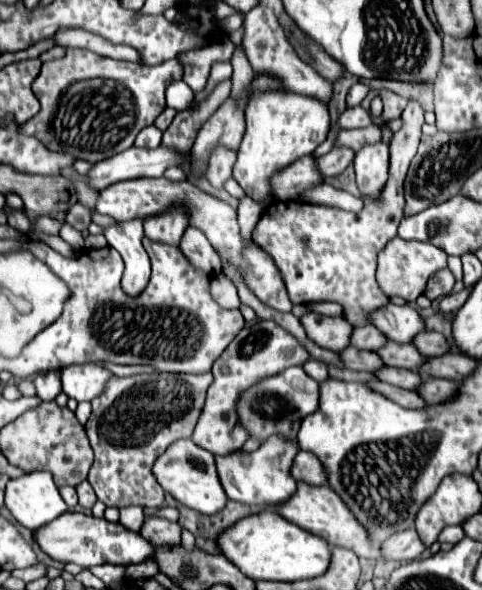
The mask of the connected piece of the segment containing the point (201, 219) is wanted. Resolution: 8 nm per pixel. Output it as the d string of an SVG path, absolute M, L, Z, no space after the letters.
M145 177L145 179L121 181L121 183L113 183L111 187L101 191L101 197L99 197L99 203L95 209L97 209L97 213L111 215L117 221L131 221L131 219L145 221L149 217L163 215L165 211L169 211L173 207L183 207L187 211L189 225L203 231L203 235L209 239L209 243L221 255L223 261L229 261L231 265L237 267L237 271L245 279L247 287L255 293L255 297L261 303L265 303L267 307L273 307L277 311L283 311L283 313L291 311L293 303L289 301L287 289L283 285L281 273L279 273L273 257L269 257L253 239L247 241L241 235L241 229L237 223L237 209L233 209L227 201L201 191L197 185L193 185L189 181L173 183L173 181L167 181L165 177L161 177L161 179Z

